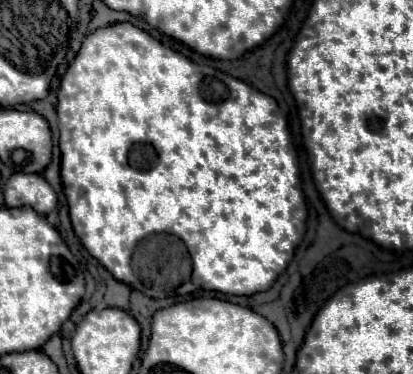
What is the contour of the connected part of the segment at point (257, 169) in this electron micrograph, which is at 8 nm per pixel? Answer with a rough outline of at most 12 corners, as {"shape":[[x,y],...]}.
{"shape":[[131,23],[59,87],[75,235],[253,295],[306,202],[273,97]]}

